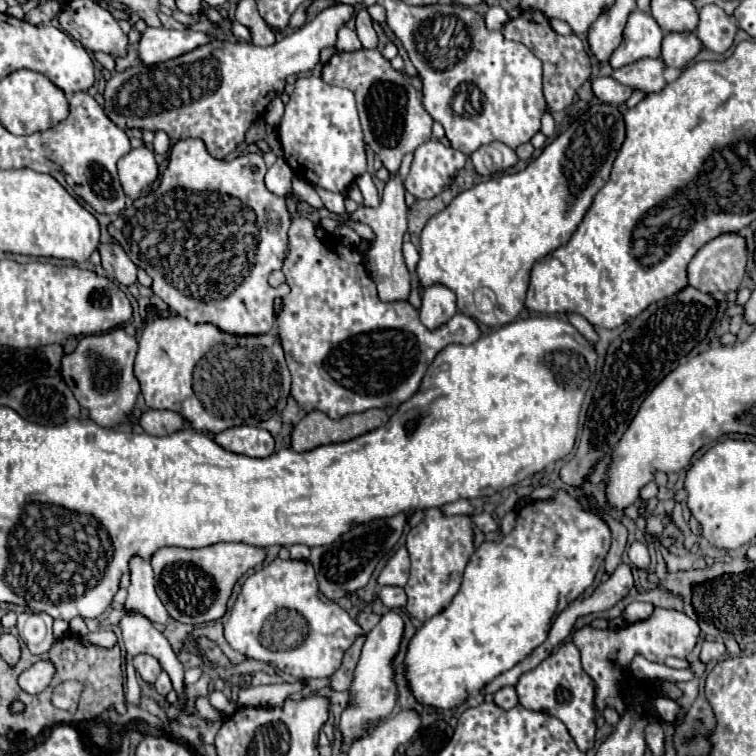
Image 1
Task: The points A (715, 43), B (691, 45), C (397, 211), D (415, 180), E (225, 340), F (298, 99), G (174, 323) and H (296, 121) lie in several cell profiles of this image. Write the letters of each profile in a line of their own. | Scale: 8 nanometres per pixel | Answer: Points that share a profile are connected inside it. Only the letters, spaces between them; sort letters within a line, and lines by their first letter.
A
B
C
D
E G
F H

